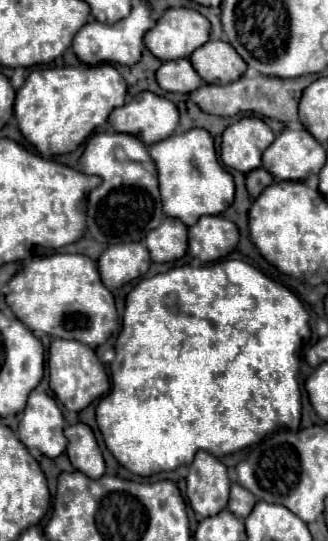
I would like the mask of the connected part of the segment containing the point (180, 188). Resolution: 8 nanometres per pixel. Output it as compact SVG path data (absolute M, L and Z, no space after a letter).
M191 128L183 134L173 134L159 144L151 144L149 154L157 166L163 212L167 216L179 218L183 224L191 226L201 216L221 214L233 204L235 180L219 164L213 136L205 128Z

